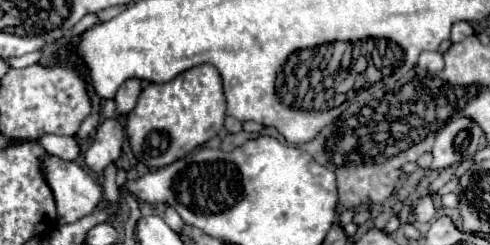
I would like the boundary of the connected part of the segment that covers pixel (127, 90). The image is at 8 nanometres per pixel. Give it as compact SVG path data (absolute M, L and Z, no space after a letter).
M138 78L126 80L126 82L118 88L118 92L116 92L116 96L114 96L114 100L116 100L116 104L118 104L118 110L116 110L116 112L118 112L118 114L128 114L128 112L134 108L140 92L142 92L142 82L140 82Z

